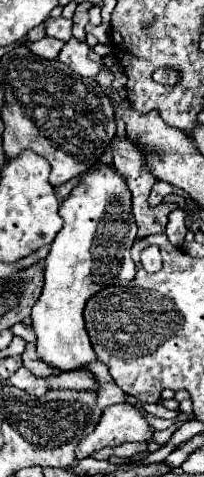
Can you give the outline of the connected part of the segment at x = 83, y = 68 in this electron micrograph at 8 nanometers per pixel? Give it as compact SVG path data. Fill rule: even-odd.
M71 37L63 45L63 49L59 53L59 61L69 65L75 73L79 73L83 77L95 77L105 65L97 63L97 61L91 61L87 57L87 53L89 53L89 45L85 41L77 41L75 37Z

